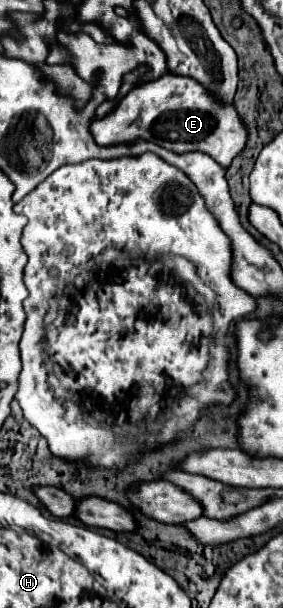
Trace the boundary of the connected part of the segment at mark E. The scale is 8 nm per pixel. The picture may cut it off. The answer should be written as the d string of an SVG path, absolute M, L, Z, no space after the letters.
M174 73L162 75L156 81L132 89L116 103L112 113L92 123L92 135L98 145L146 139L174 153L202 151L216 159L222 167L228 167L248 141L248 129L242 125L242 117L238 117L234 105L224 105L216 97L210 97L210 93L192 81L192 77Z

